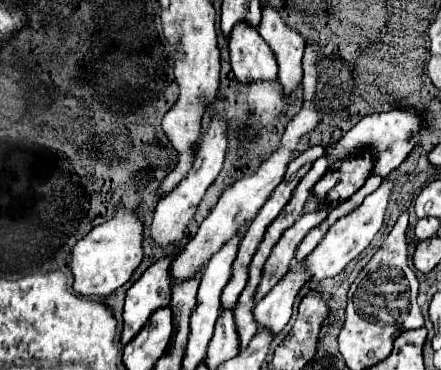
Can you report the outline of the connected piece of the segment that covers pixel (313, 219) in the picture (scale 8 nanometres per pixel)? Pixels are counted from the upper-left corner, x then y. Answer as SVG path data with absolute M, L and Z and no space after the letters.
M320 204L316 210L302 214L296 220L296 224L290 226L282 234L280 242L272 248L270 258L264 264L264 274L262 274L262 282L258 286L258 292L256 292L256 302L262 300L262 296L266 296L272 290L272 286L286 274L286 270L288 270L290 262L294 260L294 252L296 252L298 244L302 242L302 238L310 232L310 228L318 226L326 216L328 216L328 204Z

